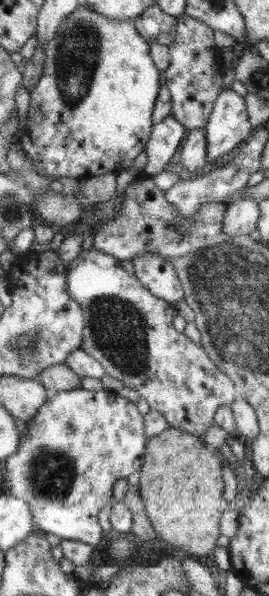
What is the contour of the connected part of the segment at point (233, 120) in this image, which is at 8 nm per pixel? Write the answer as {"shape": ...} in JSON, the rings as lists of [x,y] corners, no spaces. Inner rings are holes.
{"shape":[[[230,88],[220,90],[203,128],[206,163],[225,158],[226,153],[240,146],[252,134],[244,98],[237,96]]]}

